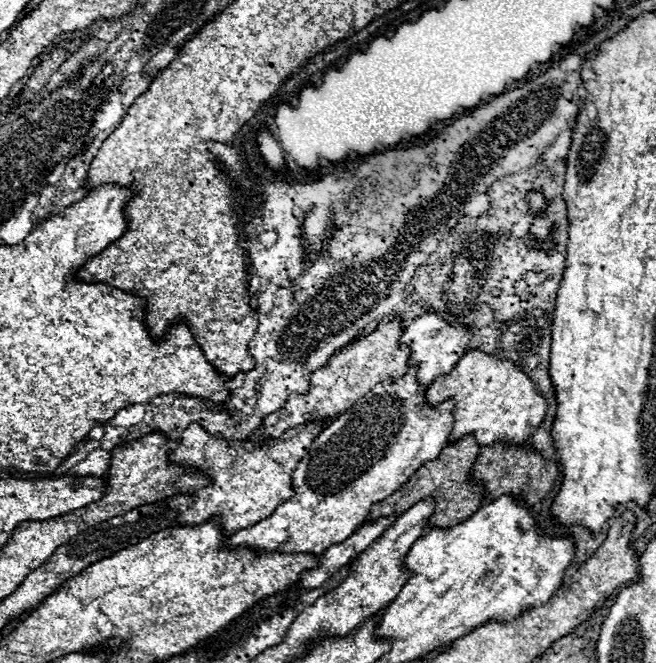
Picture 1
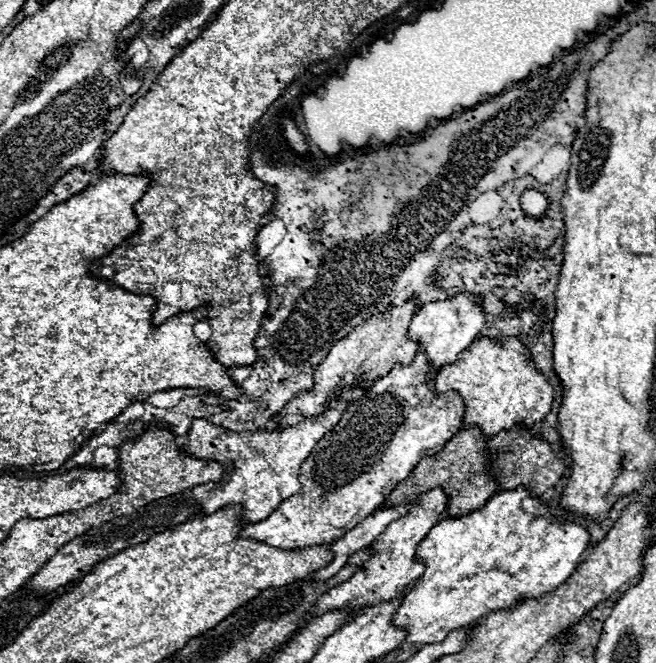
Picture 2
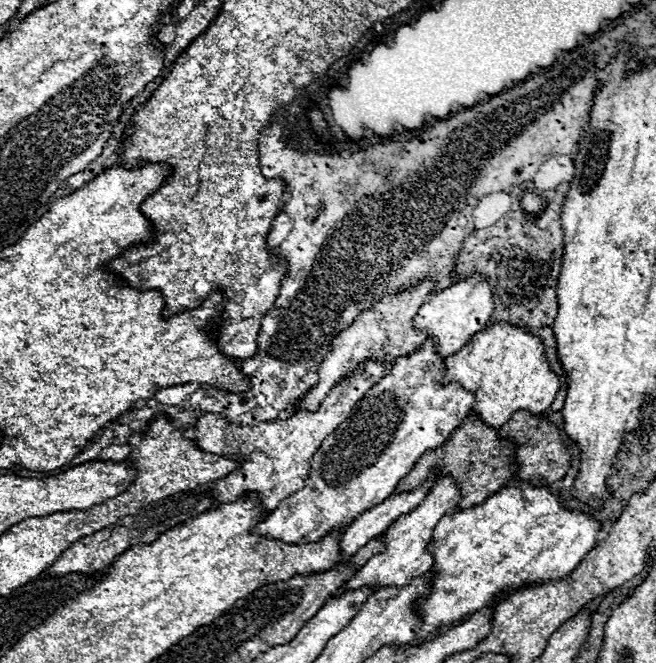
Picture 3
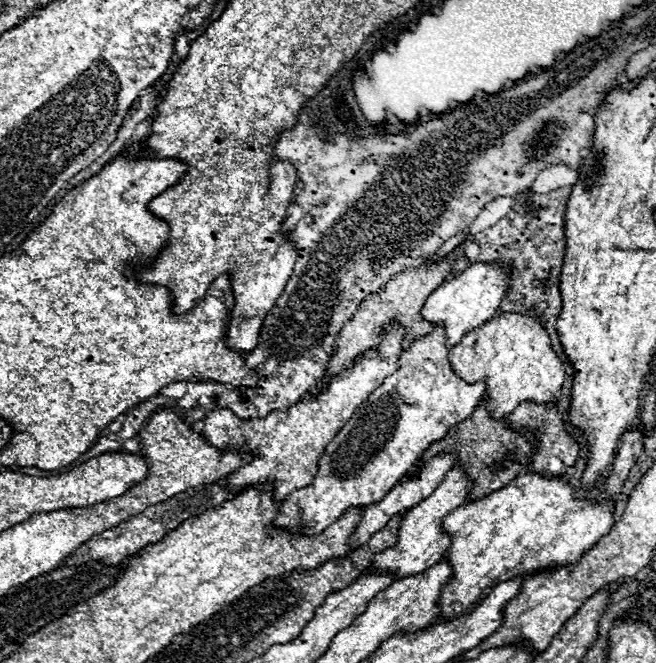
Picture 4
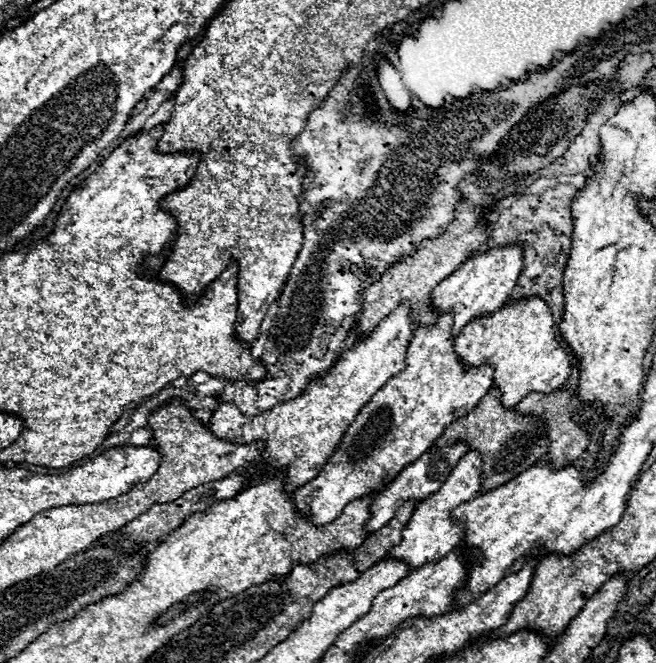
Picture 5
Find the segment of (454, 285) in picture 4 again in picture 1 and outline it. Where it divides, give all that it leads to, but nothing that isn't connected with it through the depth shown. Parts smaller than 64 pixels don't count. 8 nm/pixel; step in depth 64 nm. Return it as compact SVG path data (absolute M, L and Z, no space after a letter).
M422 314L414 318L414 322L406 328L400 344L406 344L410 348L410 366L418 366L418 382L426 390L436 376L448 374L448 370L462 358L468 340L470 334L464 332L464 326L460 322L448 322L444 314Z

